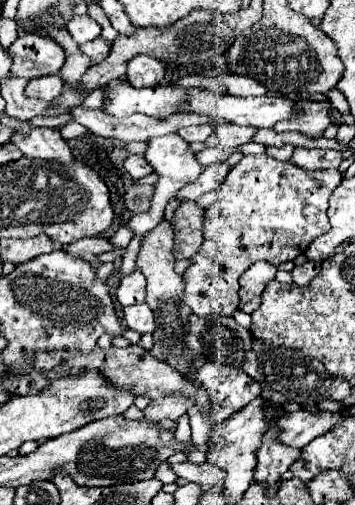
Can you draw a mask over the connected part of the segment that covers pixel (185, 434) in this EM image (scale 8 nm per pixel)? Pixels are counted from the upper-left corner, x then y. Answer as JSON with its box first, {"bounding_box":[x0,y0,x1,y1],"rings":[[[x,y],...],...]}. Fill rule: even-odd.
{"bounding_box":[175,414,191,443],"rings":[[[184,414],[177,420],[175,437],[177,440],[184,443],[191,442],[191,428],[189,424],[189,416],[187,414]]]}

